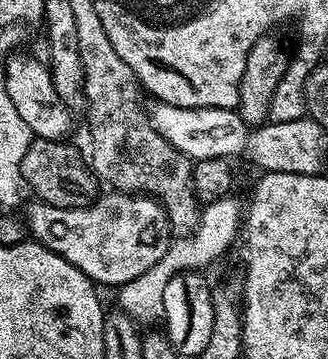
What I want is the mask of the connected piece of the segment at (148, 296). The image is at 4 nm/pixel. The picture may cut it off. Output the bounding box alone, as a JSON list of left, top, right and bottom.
[117,194,244,322]

